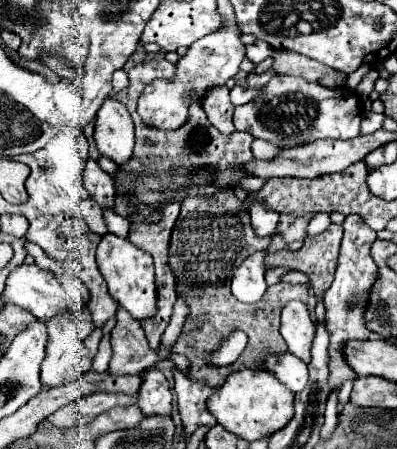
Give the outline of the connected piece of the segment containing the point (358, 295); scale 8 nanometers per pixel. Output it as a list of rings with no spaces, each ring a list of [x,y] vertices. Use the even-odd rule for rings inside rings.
[[[348,215],[342,223],[344,227],[344,237],[340,245],[340,257],[338,257],[338,267],[336,267],[336,277],[330,289],[324,293],[324,307],[326,307],[326,325],[328,333],[332,333],[332,365],[330,365],[330,389],[340,387],[346,379],[354,377],[352,369],[344,365],[344,359],[340,357],[340,345],[348,337],[360,337],[360,339],[372,339],[378,337],[366,327],[366,307],[370,303],[370,291],[378,279],[378,267],[374,265],[374,259],[370,255],[372,243],[376,241],[376,231],[366,225],[364,217],[360,215]]]

